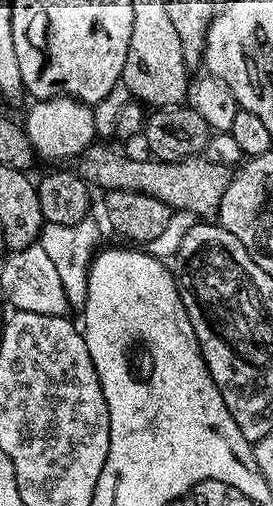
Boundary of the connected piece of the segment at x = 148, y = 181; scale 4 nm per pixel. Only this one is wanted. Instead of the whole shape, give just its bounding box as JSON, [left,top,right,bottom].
[76,143,230,219]

